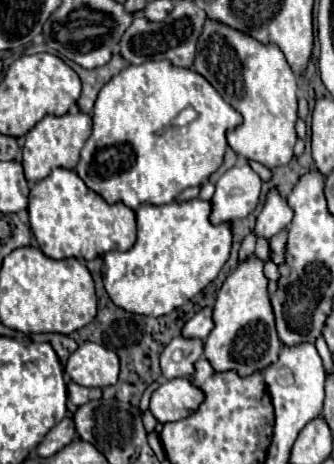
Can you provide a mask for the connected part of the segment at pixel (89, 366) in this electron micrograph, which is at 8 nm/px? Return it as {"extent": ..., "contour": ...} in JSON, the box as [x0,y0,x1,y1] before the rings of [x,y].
{"extent":[66,342,118,388],"contour":[[[94,342],[82,344],[66,362],[66,374],[80,386],[106,388],[118,382],[118,356]]]}

